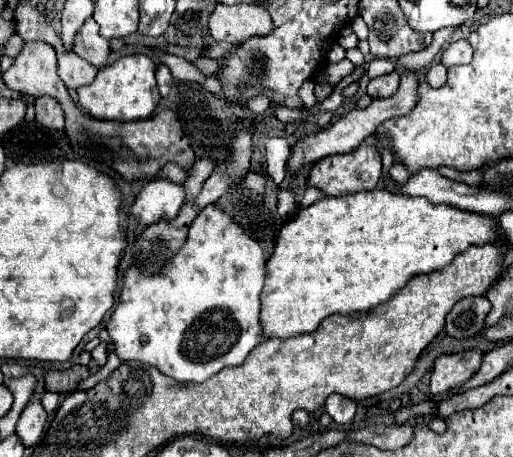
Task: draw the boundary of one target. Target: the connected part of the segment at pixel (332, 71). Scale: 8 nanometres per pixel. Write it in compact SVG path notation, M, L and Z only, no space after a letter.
M344 58L344 60L336 62L336 64L326 64L328 82L330 82L332 86L336 86L344 76L348 76L348 74L352 72L352 68L354 68L354 64L352 64L348 58Z

